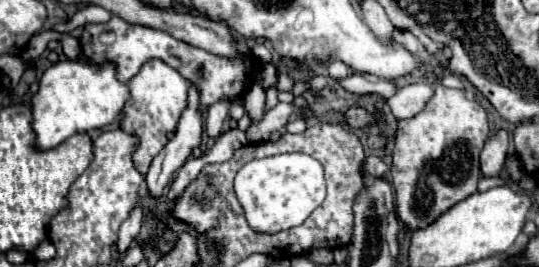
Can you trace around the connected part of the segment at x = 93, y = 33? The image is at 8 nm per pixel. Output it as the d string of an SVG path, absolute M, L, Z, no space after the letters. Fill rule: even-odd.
M111 16L111 20L105 22L105 24L85 24L83 36L81 36L81 48L83 48L85 58L89 58L93 62L113 60L117 64L117 78L123 80L123 82L129 82L147 60L151 60L151 58L159 58L163 62L167 60L189 82L193 82L199 88L201 110L207 110L213 102L217 102L223 96L239 96L249 88L249 74L245 74L245 68L243 68L241 60L219 58L219 56L215 56L207 50L193 48L193 46L173 38L171 34L165 34L163 30L141 26L141 24L129 24L129 22L121 20L119 16ZM107 30L115 32L115 36L117 36L115 42L109 44L109 46L99 42L99 34L107 32Z

